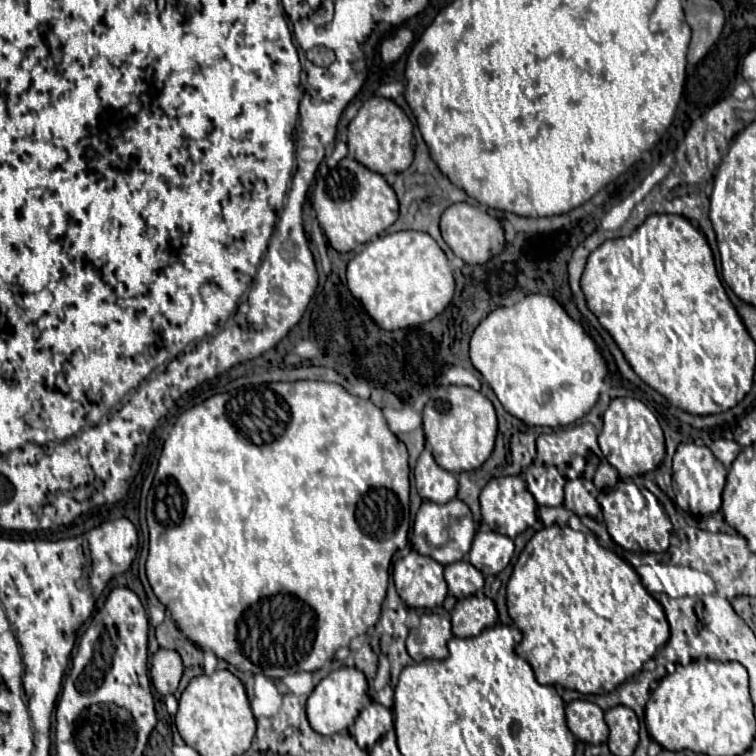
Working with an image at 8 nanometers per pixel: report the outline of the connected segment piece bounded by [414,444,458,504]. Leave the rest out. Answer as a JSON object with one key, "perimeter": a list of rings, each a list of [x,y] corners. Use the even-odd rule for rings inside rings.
{"perimeter":[[[426,444],[424,452],[420,454],[418,464],[414,468],[414,480],[416,480],[418,494],[426,500],[446,504],[448,500],[456,498],[456,490],[458,490],[456,474],[440,468],[436,464],[428,444]]]}

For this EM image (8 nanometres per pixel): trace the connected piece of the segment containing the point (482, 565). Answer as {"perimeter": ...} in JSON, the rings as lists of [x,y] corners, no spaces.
{"perimeter":[[[488,530],[478,532],[474,536],[468,560],[484,574],[498,574],[510,564],[512,556],[514,556],[514,542],[508,536]]]}

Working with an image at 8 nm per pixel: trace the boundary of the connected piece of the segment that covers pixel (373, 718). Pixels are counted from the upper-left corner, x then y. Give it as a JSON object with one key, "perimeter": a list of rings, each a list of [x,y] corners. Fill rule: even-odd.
{"perimeter":[[[370,702],[364,706],[354,722],[354,738],[362,750],[370,750],[380,736],[390,732],[394,728],[394,718],[388,708],[384,708],[378,702]]]}

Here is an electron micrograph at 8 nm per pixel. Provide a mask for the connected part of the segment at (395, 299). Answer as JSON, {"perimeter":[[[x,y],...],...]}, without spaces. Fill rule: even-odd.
{"perimeter":[[[402,230],[370,240],[366,248],[350,260],[348,288],[352,296],[362,302],[368,314],[382,330],[400,330],[432,320],[450,304],[454,296],[454,274],[444,250],[436,244],[436,240],[430,234],[416,230]]]}

